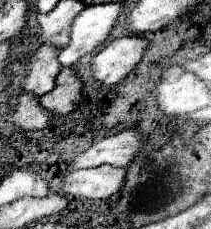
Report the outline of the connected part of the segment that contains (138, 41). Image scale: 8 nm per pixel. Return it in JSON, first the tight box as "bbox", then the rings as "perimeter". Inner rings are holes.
{"bbox":[91,36,147,86],"perimeter":[[[125,36],[111,40],[91,60],[93,78],[105,86],[113,86],[121,82],[141,60],[145,48],[147,48],[147,40],[139,36],[131,36],[131,38]]]}

